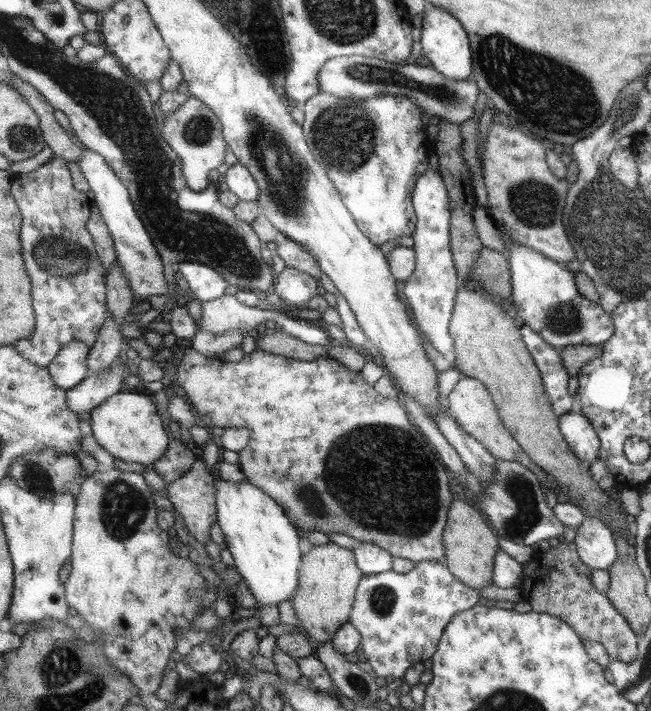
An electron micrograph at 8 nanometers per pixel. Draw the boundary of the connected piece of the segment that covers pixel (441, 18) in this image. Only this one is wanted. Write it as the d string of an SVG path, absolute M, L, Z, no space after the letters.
M428 5L424 14L421 43L424 56L432 63L431 67L446 78L464 81L472 74L473 52L468 32L449 11Z

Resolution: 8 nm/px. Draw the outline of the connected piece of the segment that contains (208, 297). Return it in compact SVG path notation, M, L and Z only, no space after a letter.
M186 261L178 264L178 269L191 289L191 296L198 298L202 303L216 300L224 295L224 290L229 286L225 278L217 270L208 267L205 263Z

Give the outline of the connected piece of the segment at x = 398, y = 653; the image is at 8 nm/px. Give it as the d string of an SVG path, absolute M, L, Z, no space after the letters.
M426 560L415 564L415 568L407 574L397 574L390 570L376 575L365 575L357 587L349 622L361 635L359 654L372 666L373 676L375 678L393 676L395 680L399 680L412 664L424 663L424 660L432 658L437 653L437 647L445 635L450 620L456 614L470 610L479 600L480 590L465 586L450 572L444 562Z

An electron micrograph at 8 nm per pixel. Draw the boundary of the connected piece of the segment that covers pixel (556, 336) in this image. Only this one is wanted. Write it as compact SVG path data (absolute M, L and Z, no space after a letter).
M512 240L506 241L504 247L506 247L505 254L511 270L511 295L516 307L517 320L537 331L547 343L558 349L568 345L602 345L613 336L616 327L612 315L604 312L600 306L596 306L594 302L587 300L578 292L574 272L566 270L563 263L556 262L556 260L550 259L524 244L512 242Z

